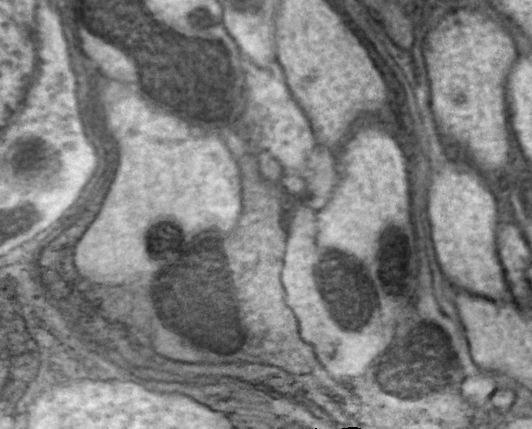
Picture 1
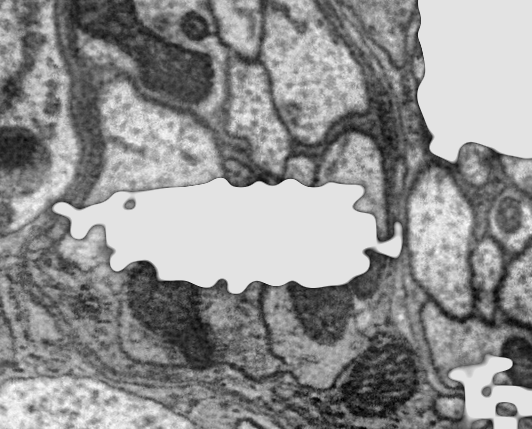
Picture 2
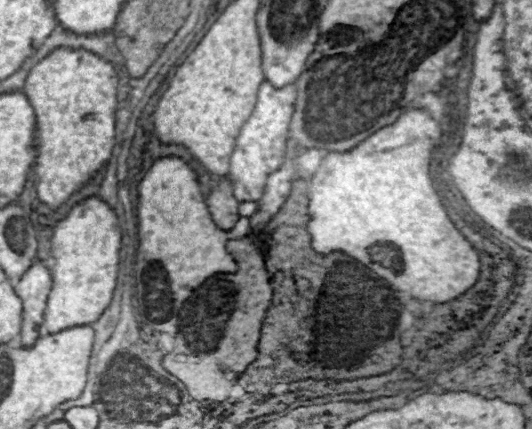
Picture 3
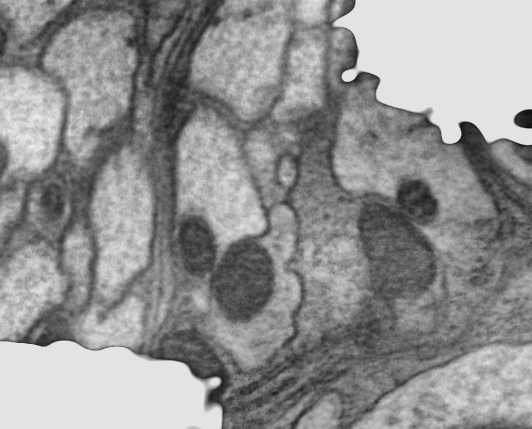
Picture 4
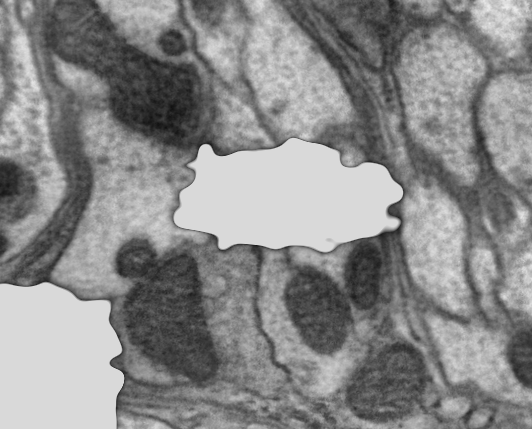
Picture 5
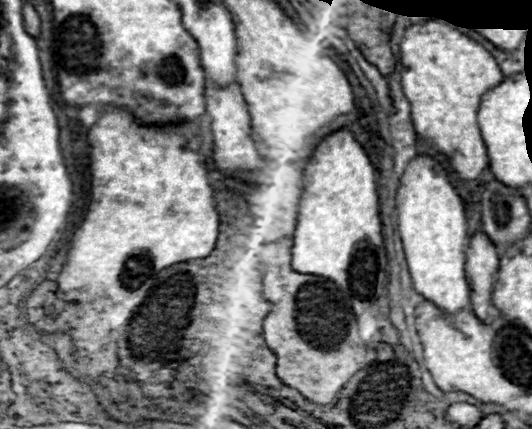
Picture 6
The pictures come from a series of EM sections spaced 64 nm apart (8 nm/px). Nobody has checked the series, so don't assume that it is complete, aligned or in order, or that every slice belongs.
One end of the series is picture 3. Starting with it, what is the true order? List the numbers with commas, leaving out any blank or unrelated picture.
3, 1, 5, 2, 4, 6

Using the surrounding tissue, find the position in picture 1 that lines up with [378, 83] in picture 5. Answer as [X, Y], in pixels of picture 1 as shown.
[405, 59]

